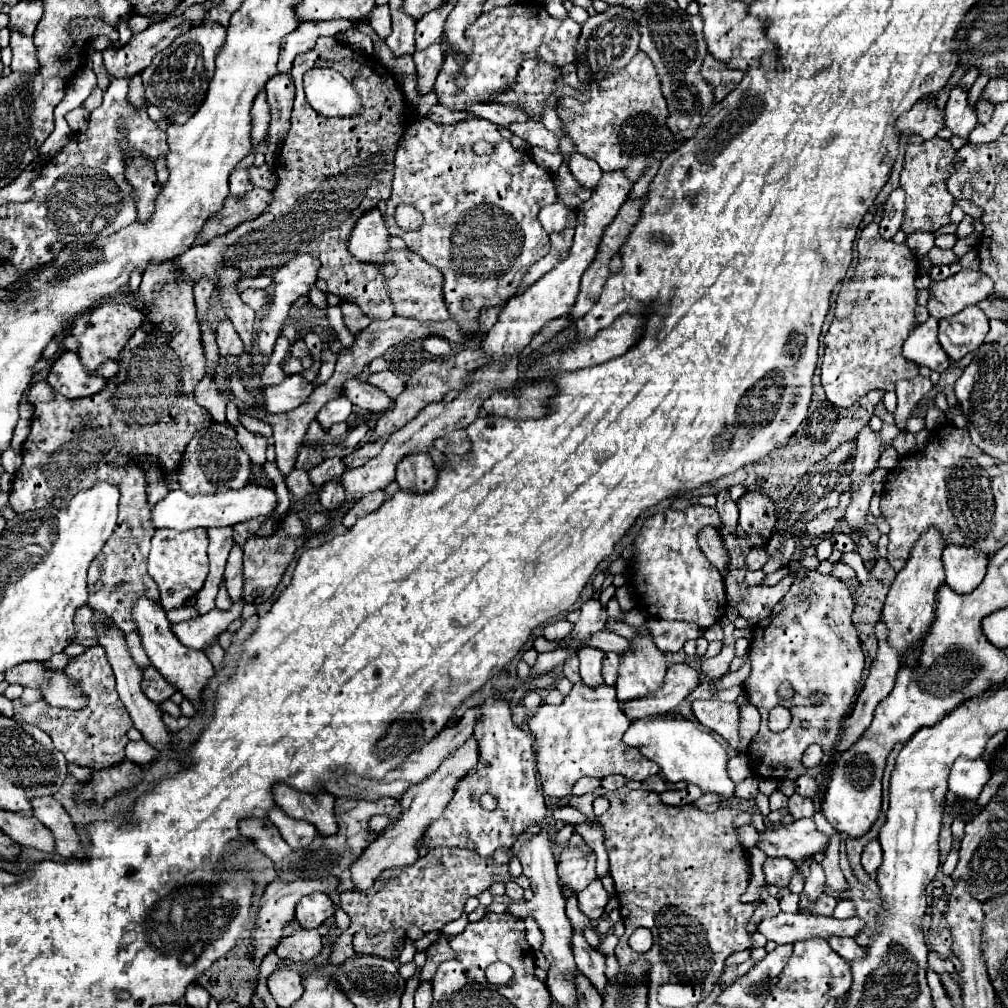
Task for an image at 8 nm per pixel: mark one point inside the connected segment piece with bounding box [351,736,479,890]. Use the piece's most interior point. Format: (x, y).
(397, 845)

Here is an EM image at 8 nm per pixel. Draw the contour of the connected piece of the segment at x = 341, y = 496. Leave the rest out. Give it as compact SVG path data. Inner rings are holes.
M329 482L329 484L323 486L323 490L319 494L319 502L325 510L337 510L341 504L347 502L347 494L345 494L341 484Z

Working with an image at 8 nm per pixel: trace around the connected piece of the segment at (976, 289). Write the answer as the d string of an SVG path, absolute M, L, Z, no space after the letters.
M961 270L961 272L957 272L955 276L949 276L947 280L931 282L929 292L931 292L931 298L929 298L929 302L927 302L927 310L929 310L929 314L931 314L933 318L941 320L941 318L947 318L947 316L953 316L953 314L961 312L965 306L977 304L977 302L981 302L983 298L987 298L987 296L993 292L993 282L991 282L991 278L987 278L987 274L983 274L981 270Z

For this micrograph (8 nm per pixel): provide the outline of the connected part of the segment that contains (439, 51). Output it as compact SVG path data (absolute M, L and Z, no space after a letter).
M433 44L423 52L413 54L413 62L417 66L417 92L427 94L433 90L435 78L443 64L443 48L441 44Z

